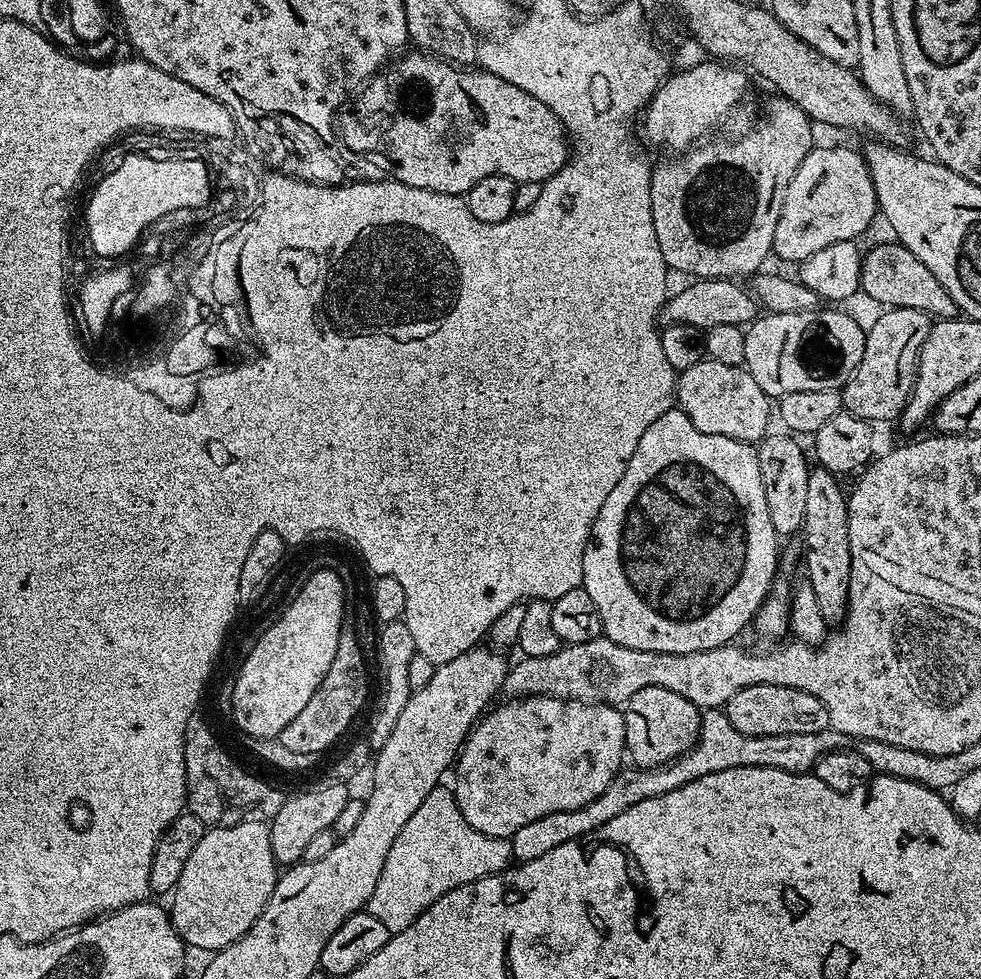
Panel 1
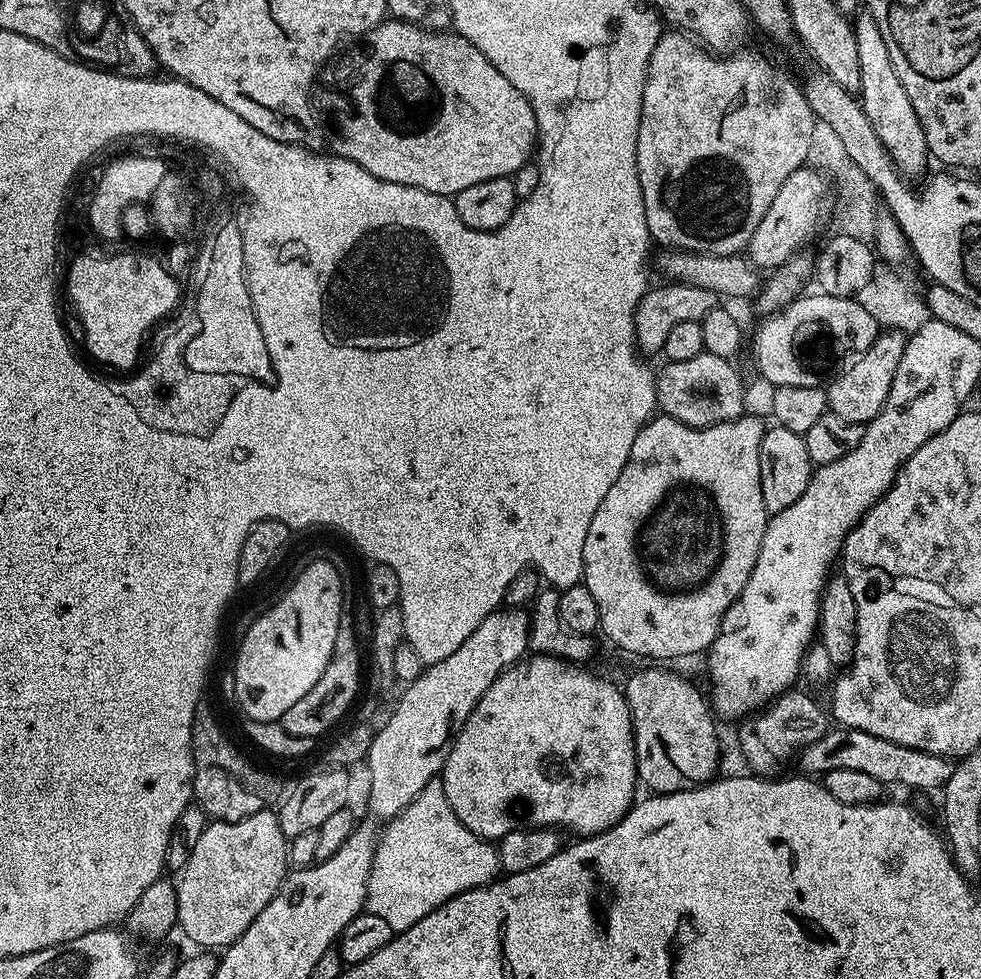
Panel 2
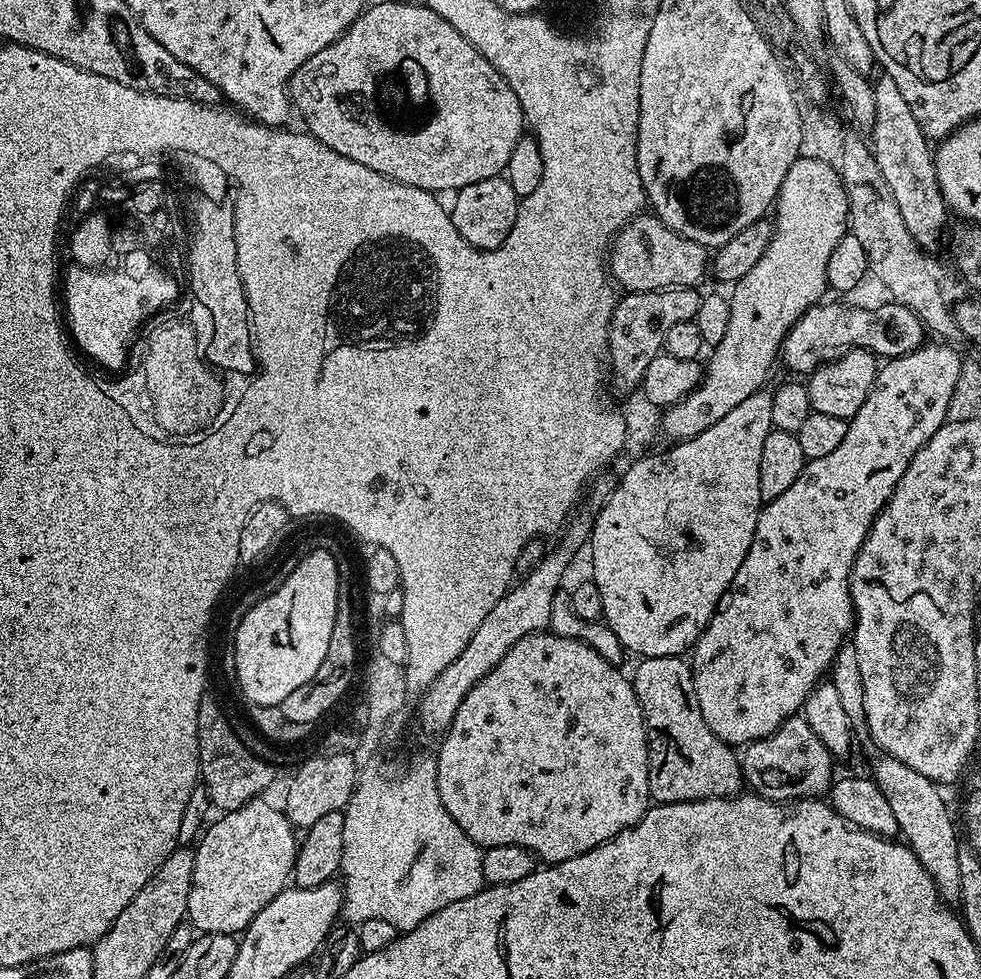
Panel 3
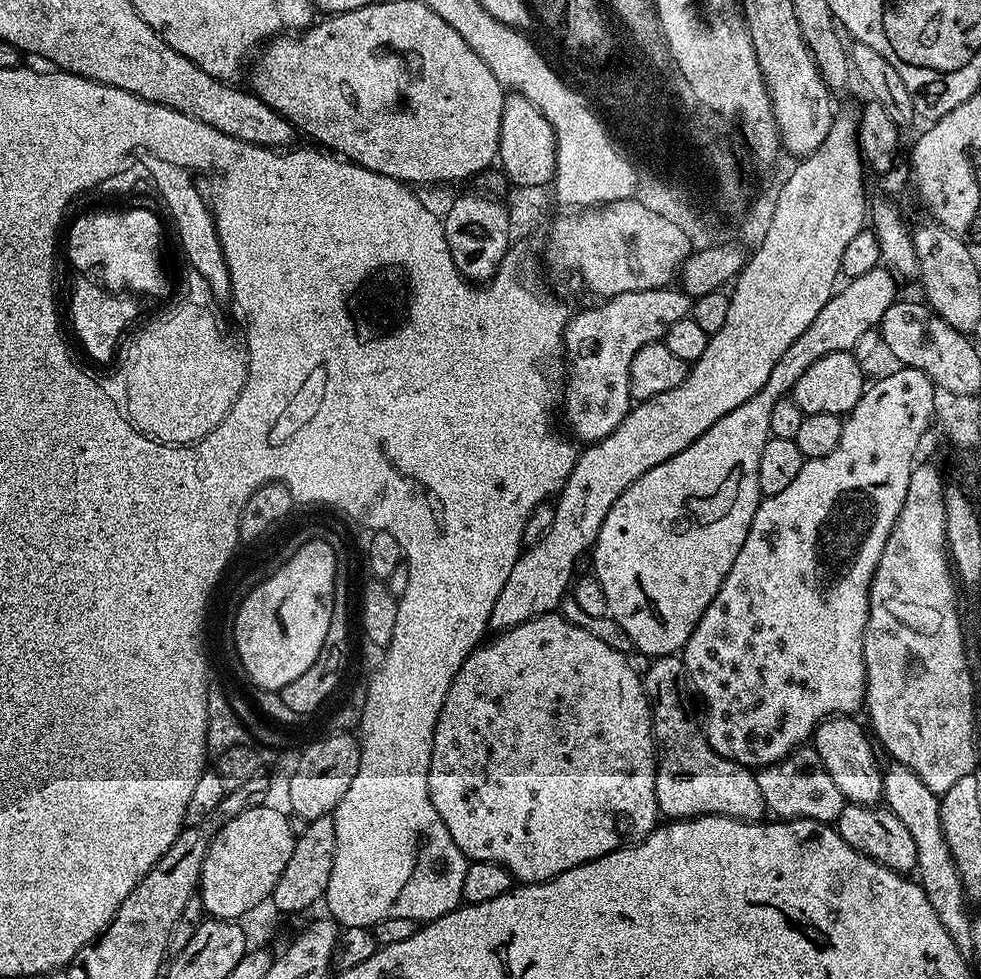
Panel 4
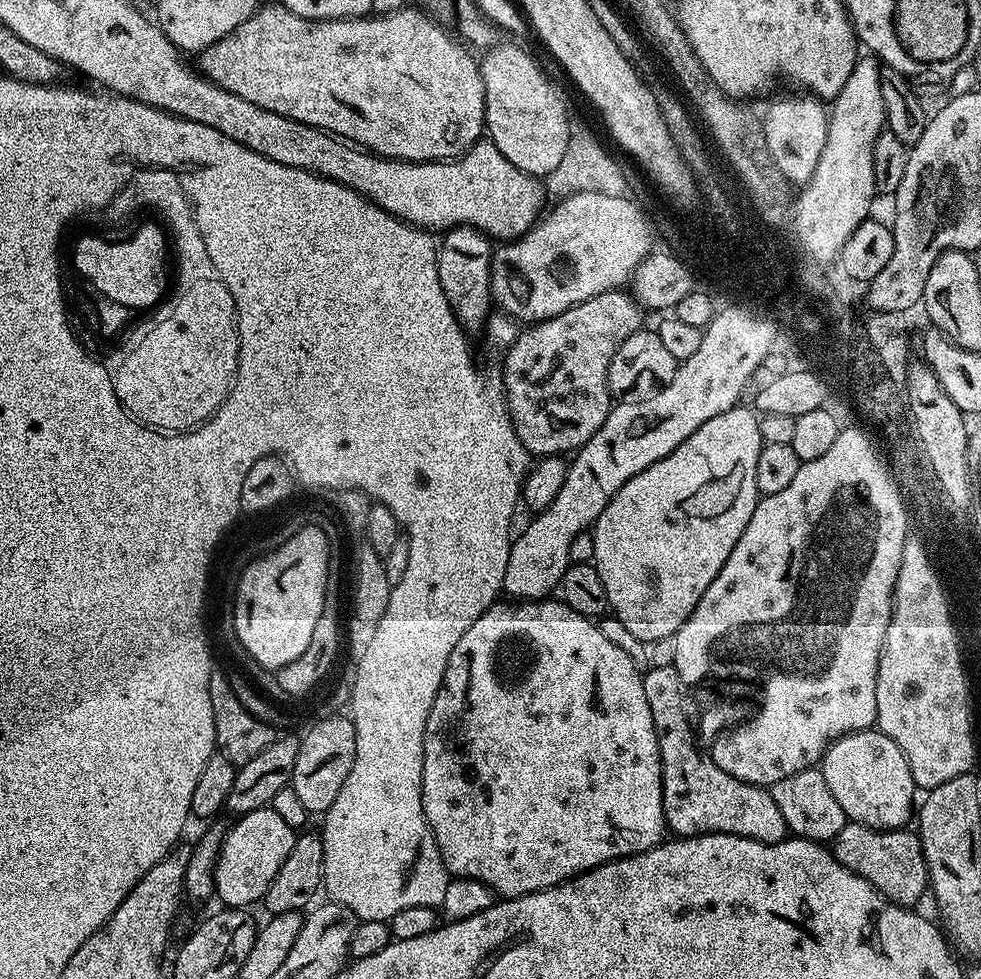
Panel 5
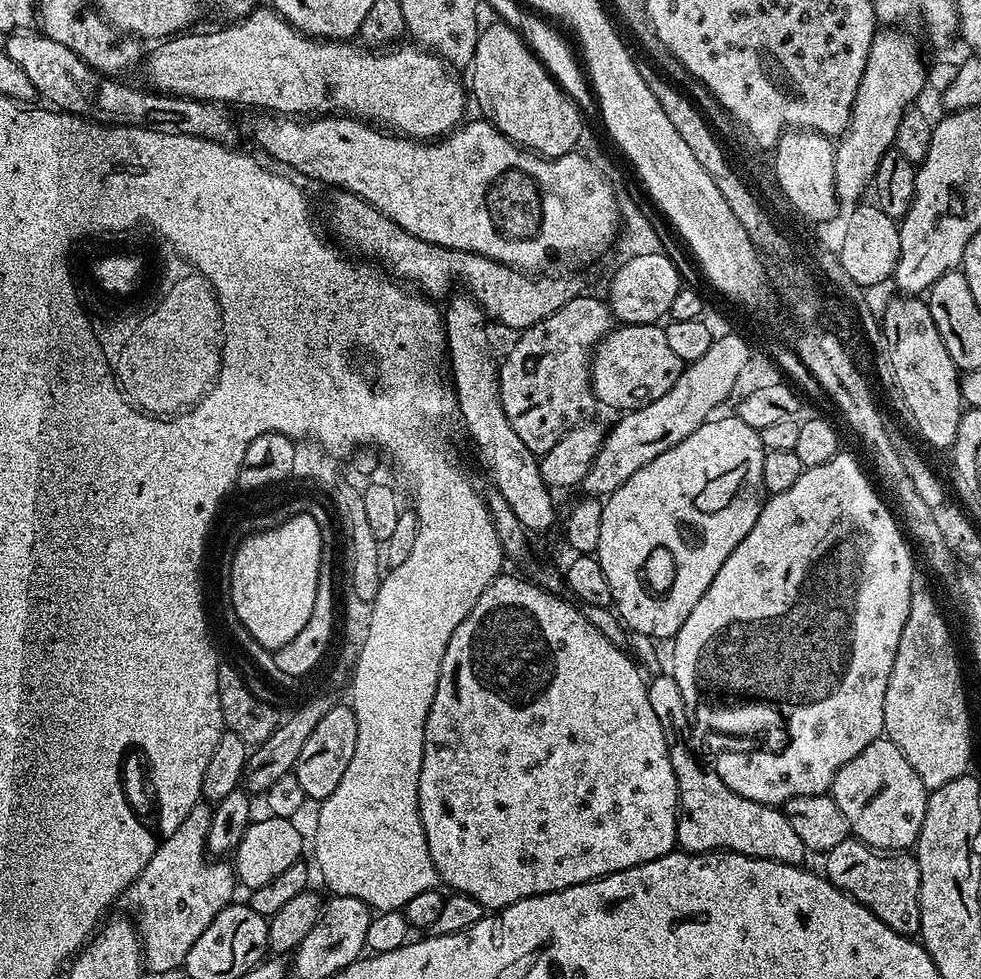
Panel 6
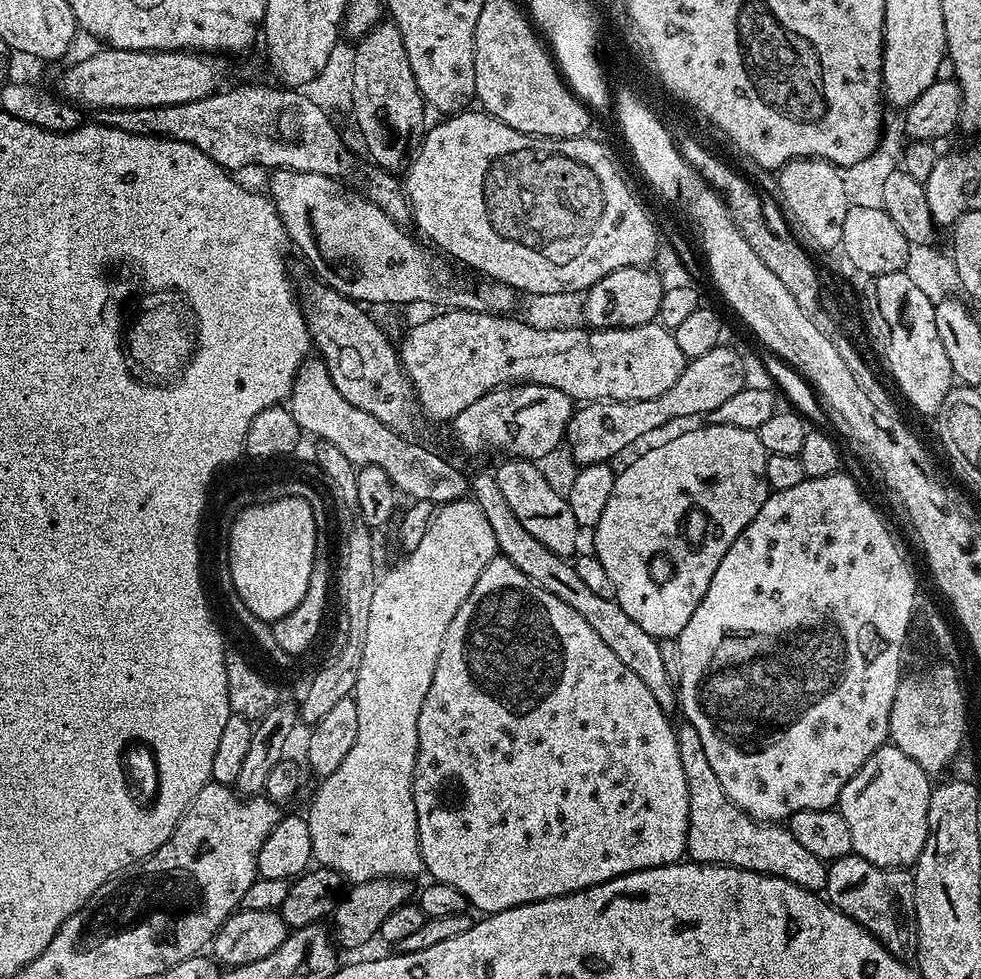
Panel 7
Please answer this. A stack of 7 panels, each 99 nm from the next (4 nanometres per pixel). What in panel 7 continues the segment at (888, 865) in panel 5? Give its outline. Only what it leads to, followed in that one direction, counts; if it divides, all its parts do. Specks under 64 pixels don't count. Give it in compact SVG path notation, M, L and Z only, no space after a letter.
M858 855L828 864L826 899L833 908L862 926L891 956L908 962L916 955L916 877L908 868L879 868Z

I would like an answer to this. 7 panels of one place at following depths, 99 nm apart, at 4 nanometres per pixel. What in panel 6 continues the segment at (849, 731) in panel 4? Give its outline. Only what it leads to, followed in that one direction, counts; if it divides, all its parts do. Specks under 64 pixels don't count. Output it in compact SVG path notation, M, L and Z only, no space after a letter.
M887 738L870 742L862 754L850 758L836 772L830 789L838 810L846 814L849 833L881 852L902 852L915 845L922 830L922 818L926 818L928 794L922 778L914 774L914 766L906 762L906 754Z

